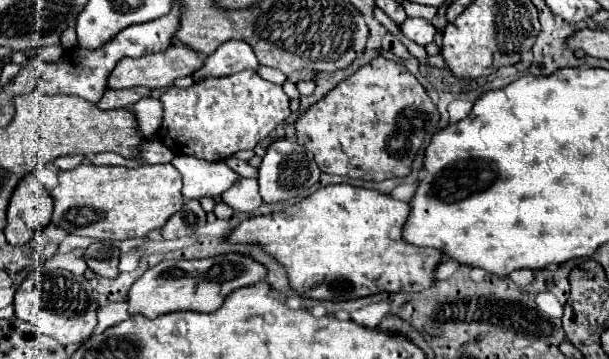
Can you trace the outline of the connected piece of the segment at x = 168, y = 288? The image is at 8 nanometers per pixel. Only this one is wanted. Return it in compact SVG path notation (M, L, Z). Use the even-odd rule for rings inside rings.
M225 254L205 260L163 260L157 266L149 268L129 290L127 304L129 314L157 318L177 310L197 310L197 312L213 312L217 310L225 296L237 288L251 286L261 282L267 276L267 270L245 258L241 254Z

